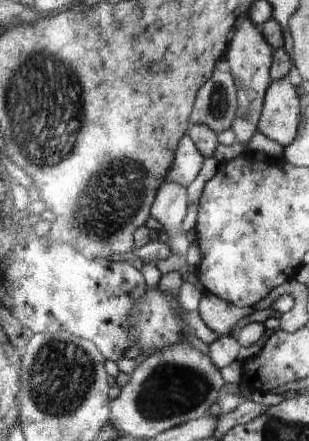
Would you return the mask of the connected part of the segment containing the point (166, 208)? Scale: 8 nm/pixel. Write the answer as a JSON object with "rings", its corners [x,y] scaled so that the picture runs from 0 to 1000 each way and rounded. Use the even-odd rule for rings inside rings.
{"rings":[[[534,410],[489,469],[489,490],[528,508],[528,537],[557,576],[605,580],[612,549],[589,519],[602,490],[602,426],[573,413]]]}

